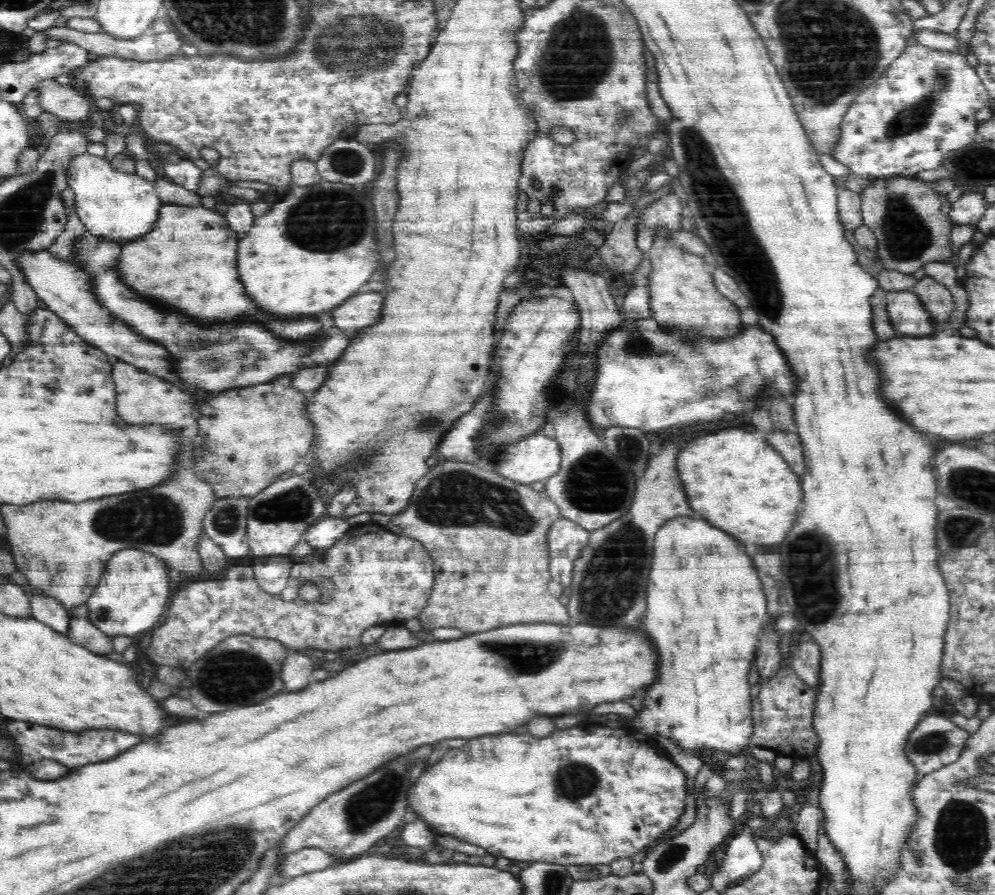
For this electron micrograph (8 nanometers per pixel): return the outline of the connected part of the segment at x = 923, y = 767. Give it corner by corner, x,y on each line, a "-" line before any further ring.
924,715
921,721
909,732
906,740
906,760
913,766
917,778
920,780
932,772
940,771
942,767
960,759
962,752
966,748
966,741
970,734
962,727
958,727
950,719
942,715

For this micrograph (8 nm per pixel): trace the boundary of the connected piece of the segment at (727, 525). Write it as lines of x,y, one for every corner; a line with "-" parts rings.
730,428
696,438
686,446
686,452
682,452
682,460
678,460
677,471
681,479
686,480
682,484
686,484
685,491
690,492
688,499
692,510
706,516
706,520
714,520
718,528
730,532
732,536
738,536
738,540
742,540
742,543
750,542
760,546
780,544
798,518
803,499
801,476
793,469
790,470
784,458
768,446
766,436
762,432
746,432
740,428

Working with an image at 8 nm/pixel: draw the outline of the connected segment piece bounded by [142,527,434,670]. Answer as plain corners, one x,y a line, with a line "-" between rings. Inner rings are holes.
350,528
348,532
329,549
315,549
304,562
291,566
288,586
280,594
264,592
255,579
252,566
230,565
225,576
194,582
186,588
180,588
169,603
164,624
160,624
150,640
142,646
146,659
154,665
172,666
185,670
186,664
200,660
212,648
229,636
250,635
254,638
271,639
294,651
316,649
338,653
345,649
360,646
362,632
380,622
408,621
418,617
427,606
434,580
434,561
430,553
422,546
422,541
414,537
398,535
383,528
-
324,579
334,582
334,588
323,598
307,602
300,597
298,590
306,582
320,586

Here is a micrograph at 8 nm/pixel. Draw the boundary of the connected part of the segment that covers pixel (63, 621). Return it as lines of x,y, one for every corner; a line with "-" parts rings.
32,589
30,610
35,620
50,626
54,631
67,635
70,629
71,616
54,598
42,595

